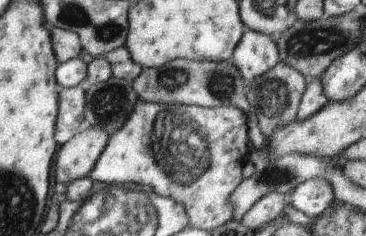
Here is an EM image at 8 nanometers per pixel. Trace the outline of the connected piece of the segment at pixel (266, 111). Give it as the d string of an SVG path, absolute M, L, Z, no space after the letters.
M279 61L275 67L265 71L260 77L255 77L248 83L245 97L251 106L251 112L255 112L259 127L264 135L271 135L275 129L289 125L298 117L298 107L303 97L307 84L304 75L301 75L293 67L289 67L285 61Z

